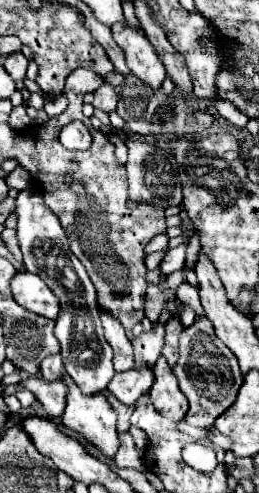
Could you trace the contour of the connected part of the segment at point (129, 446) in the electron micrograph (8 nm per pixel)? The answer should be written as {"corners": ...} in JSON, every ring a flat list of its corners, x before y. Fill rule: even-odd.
{"corners":[[129,432,125,434,119,434,119,440,121,440,121,446,119,446,119,452,115,456,115,464,119,468,135,468,139,472,145,470,145,460,143,460,143,454,135,448,135,442,131,438]]}

